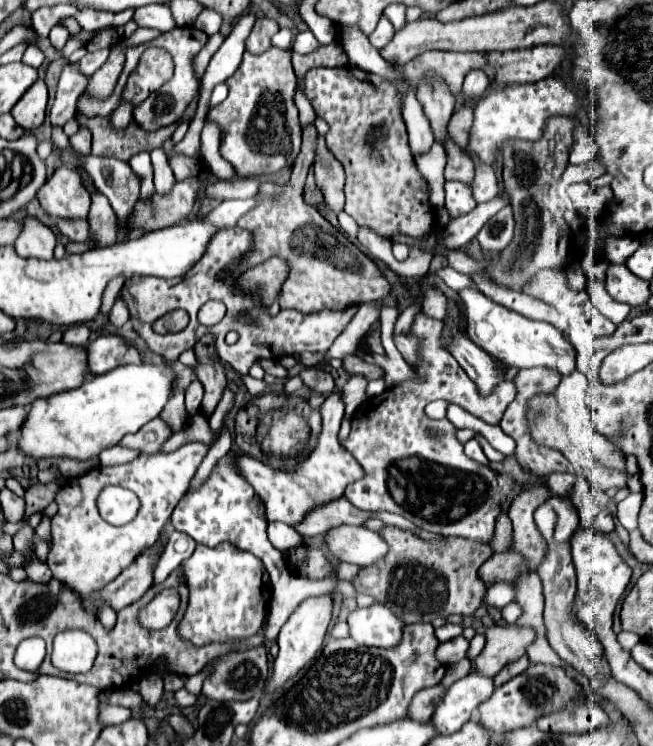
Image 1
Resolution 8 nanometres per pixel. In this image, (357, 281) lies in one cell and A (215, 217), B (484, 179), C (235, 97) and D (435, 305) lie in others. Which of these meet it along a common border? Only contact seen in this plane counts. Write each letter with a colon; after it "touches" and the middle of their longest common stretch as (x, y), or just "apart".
A: touches (250, 209)
B: apart
C: touches (300, 147)
D: apart

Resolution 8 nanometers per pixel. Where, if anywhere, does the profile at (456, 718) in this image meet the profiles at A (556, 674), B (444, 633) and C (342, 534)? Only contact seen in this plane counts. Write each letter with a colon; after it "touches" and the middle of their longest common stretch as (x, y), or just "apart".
A: touches (484, 701)
B: apart
C: apart

